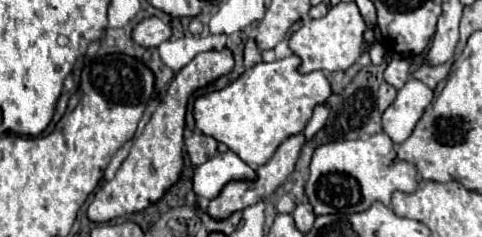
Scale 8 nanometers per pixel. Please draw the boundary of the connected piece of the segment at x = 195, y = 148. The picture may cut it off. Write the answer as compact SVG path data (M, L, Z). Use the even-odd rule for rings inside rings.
M193 132L187 140L185 140L185 148L189 154L189 160L193 166L199 166L203 162L207 162L211 156L217 154L217 140L211 136L205 136L201 132Z

